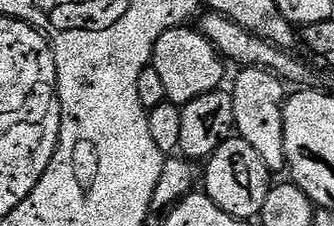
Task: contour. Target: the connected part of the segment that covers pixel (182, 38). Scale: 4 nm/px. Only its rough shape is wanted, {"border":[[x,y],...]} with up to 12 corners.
{"border":[[199,29],[158,36],[150,65],[179,107],[225,85]]}

